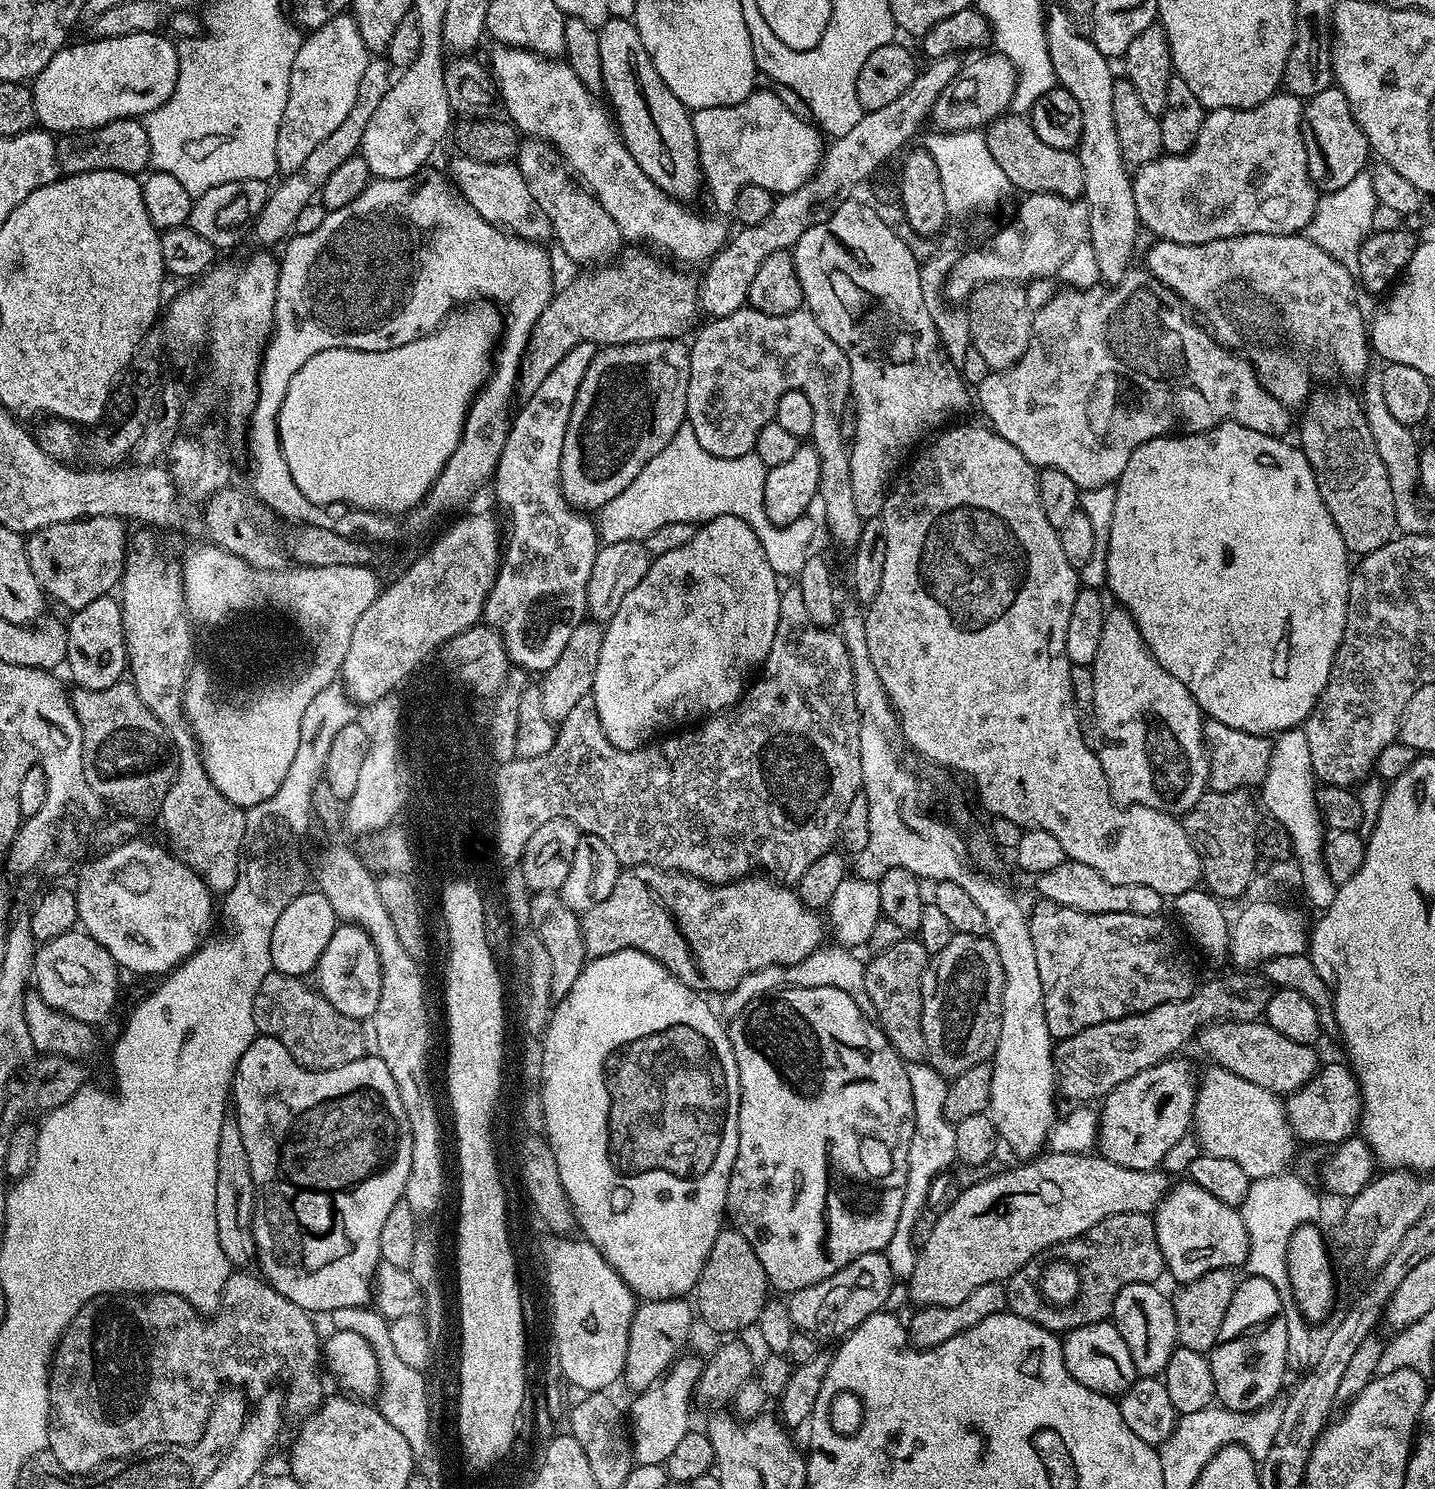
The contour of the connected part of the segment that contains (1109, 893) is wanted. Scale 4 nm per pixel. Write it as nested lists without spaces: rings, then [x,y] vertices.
[[[1067,858],[1062,862],[1062,866],[1056,866],[1054,870],[1035,877],[1034,883],[1043,899],[1053,900],[1062,906],[1070,906],[1074,910],[1082,910],[1090,914],[1159,916],[1165,911],[1163,908],[1166,904],[1166,897],[1158,894],[1158,890],[1153,890],[1150,886],[1106,882],[1106,878],[1098,874],[1098,870],[1093,870],[1090,866],[1082,866],[1082,862],[1074,862]]]

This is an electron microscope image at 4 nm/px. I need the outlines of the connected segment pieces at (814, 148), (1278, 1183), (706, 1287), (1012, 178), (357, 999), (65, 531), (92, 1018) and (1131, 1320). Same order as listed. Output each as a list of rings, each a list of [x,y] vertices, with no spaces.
[[[753,90],[746,99],[734,106],[710,106],[695,109],[691,113],[706,192],[712,195],[717,210],[726,214],[732,212],[738,190],[742,190],[748,184],[762,186],[773,194],[798,190],[798,186],[802,186],[816,173],[816,168],[824,157],[826,140],[819,127],[798,114],[791,113],[772,90],[760,91]]]
[[[1283,1172],[1270,1178],[1253,1180],[1250,1190],[1240,1207],[1243,1225],[1248,1236],[1247,1260],[1243,1267],[1247,1275],[1265,1278],[1281,1292],[1289,1289],[1288,1252],[1290,1238],[1304,1224],[1315,1223],[1322,1210],[1322,1204],[1315,1187],[1303,1182],[1294,1172]]]
[[[725,1226],[718,1238],[714,1238],[714,1246],[710,1246],[710,1254],[706,1254],[702,1274],[694,1289],[695,1296],[695,1315],[717,1334],[740,1334],[743,1328],[751,1324],[753,1327],[759,1321],[764,1305],[770,1299],[770,1285],[762,1262],[758,1262],[758,1254],[754,1254],[754,1246],[750,1246],[735,1228]]]
[[[1020,114],[997,118],[987,129],[986,139],[990,154],[994,154],[994,162],[1002,166],[1002,174],[1006,174],[1013,189],[1021,188],[1021,193],[1024,194],[1054,192],[1067,200],[1083,197],[1084,175],[1079,155],[1075,151],[1067,152],[1054,146],[1046,146],[1046,142],[1042,142],[1042,138],[1038,138],[1038,134],[1032,128],[1031,119]]]
[[[341,923],[334,930],[330,942],[326,942],[326,950],[322,950],[322,958],[318,958],[314,973],[315,987],[334,1009],[359,1022],[371,1017],[378,1010],[378,994],[382,994],[382,966],[378,962],[378,950],[374,950],[374,942],[366,930],[356,924]]]
[[[90,516],[72,520],[70,523],[51,524],[31,533],[25,541],[27,557],[32,572],[45,593],[72,612],[88,606],[95,598],[109,595],[124,575],[125,558],[128,553],[128,533],[126,534],[125,524],[127,523],[117,516]]]
[[[71,930],[52,940],[43,941],[37,947],[34,957],[34,992],[54,1010],[93,1026],[99,1026],[111,1014],[116,1004],[116,995],[120,992],[120,976],[122,972],[114,958],[110,958],[107,950],[89,932],[83,930]]]
[[[1131,1284],[1114,1298],[1110,1322],[1122,1334],[1126,1347],[1134,1358],[1140,1376],[1159,1377],[1170,1362],[1170,1354],[1178,1346],[1176,1319],[1171,1299],[1159,1292],[1156,1284]]]

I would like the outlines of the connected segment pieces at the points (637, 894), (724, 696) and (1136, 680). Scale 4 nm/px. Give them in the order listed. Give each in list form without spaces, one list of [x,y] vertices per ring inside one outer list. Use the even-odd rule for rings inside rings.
[[[652,864],[625,867],[616,880],[614,890],[610,890],[610,898],[606,898],[606,902],[598,902],[598,906],[580,916],[580,929],[589,957],[605,956],[618,950],[633,948],[654,958],[687,988],[701,994],[727,994],[738,986],[738,982],[742,982],[742,978],[746,978],[746,974],[754,970],[769,968],[771,964],[787,966],[802,962],[814,949],[825,943],[824,932],[826,936],[826,924],[821,913],[817,909],[809,908],[791,887],[767,875],[749,874],[733,880],[731,884],[705,884],[693,876],[656,868]],[[726,910],[740,912],[740,926],[736,926],[736,932],[734,928],[730,928],[730,924],[734,922],[726,920]],[[710,936],[716,936],[720,940],[722,936],[734,938],[734,942],[738,938],[740,944],[732,946],[732,950],[714,950],[714,938]]]
[[[719,516],[703,521],[696,528],[694,538],[686,542],[686,546],[678,546],[678,550],[670,550],[670,554],[655,557],[652,565],[646,570],[646,578],[642,578],[642,582],[638,582],[638,586],[634,586],[634,590],[630,590],[626,598],[622,598],[618,614],[614,614],[614,618],[608,621],[604,628],[602,650],[598,654],[598,674],[594,674],[591,698],[596,703],[598,718],[602,722],[602,730],[608,741],[618,746],[618,750],[643,748],[646,742],[651,741],[648,739],[663,728],[672,728],[675,724],[692,726],[731,708],[744,695],[749,683],[748,675],[752,671],[755,673],[763,665],[772,649],[774,634],[778,630],[778,602],[782,591],[781,585],[776,583],[776,571],[770,566],[770,562],[766,562],[766,550],[762,550],[762,542],[758,542],[754,530],[750,530],[750,526],[742,522],[742,518],[733,516]]]
[[[1119,606],[1105,611],[1098,654],[1094,654],[1090,667],[1094,674],[1096,731],[1102,741],[1098,755],[1106,774],[1108,793],[1121,806],[1153,808],[1170,812],[1177,818],[1183,817],[1209,791],[1208,751],[1204,749],[1205,717],[1195,698],[1182,682],[1178,682],[1178,678],[1174,678],[1174,674],[1162,670],[1160,663],[1148,651],[1134,618]]]

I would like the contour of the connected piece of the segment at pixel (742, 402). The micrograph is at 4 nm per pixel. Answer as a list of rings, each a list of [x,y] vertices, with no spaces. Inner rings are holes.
[[[745,306],[739,308],[734,314],[726,314],[725,316],[709,319],[707,323],[708,325],[693,340],[690,340],[690,347],[688,349],[688,353],[690,354],[690,386],[686,386],[686,410],[688,411],[686,422],[694,430],[694,438],[698,438],[698,443],[701,444],[702,450],[706,450],[718,458],[738,458],[739,456],[744,456],[747,452],[755,449],[758,430],[762,430],[762,426],[769,423],[775,417],[778,398],[782,398],[782,394],[786,394],[786,390],[802,390],[802,394],[806,394],[806,398],[810,398],[810,406],[814,406],[814,431],[810,440],[820,459],[820,491],[818,496],[821,501],[824,499],[824,520],[828,523],[828,532],[845,550],[855,548],[860,537],[862,517],[858,514],[858,506],[854,506],[854,490],[850,482],[850,458],[848,457],[850,448],[842,436],[839,422],[844,408],[849,407],[852,394],[850,362],[846,362],[846,354],[842,354],[842,346],[838,346],[838,342],[834,342],[834,338],[830,338],[830,334],[826,334],[826,330],[822,330],[822,326],[818,326],[816,319],[807,310],[775,316],[774,314],[762,314],[758,310]]]

